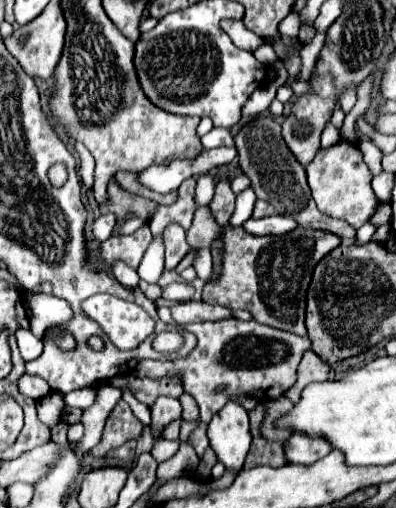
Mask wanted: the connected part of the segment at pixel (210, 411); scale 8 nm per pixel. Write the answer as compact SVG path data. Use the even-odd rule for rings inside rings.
M222 319L206 323L184 325L186 331L198 337L196 349L178 361L150 361L144 359L136 365L138 377L160 379L178 377L186 393L190 393L200 407L200 421L208 423L216 411L220 411L230 395L250 395L260 401L274 399L286 393L296 383L296 369L302 353L310 349L308 337L298 337L288 331L274 329L270 325L260 325L256 321ZM222 387L224 389L218 389Z

